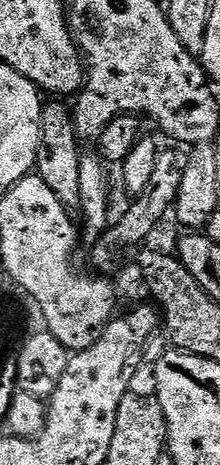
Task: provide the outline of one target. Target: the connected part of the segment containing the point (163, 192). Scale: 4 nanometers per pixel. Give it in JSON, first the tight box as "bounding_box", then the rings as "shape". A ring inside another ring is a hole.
{"bounding_box":[90,151,183,274],"shape":[[[160,151],[155,157],[155,165],[153,166],[153,174],[149,177],[149,186],[140,196],[134,197],[130,202],[131,205],[127,208],[127,213],[120,218],[119,221],[112,223],[107,231],[100,236],[90,249],[91,264],[103,274],[111,274],[115,268],[115,255],[118,252],[123,252],[126,248],[138,249],[139,243],[142,240],[147,240],[155,232],[155,227],[162,222],[163,219],[168,219],[169,213],[175,207],[175,199],[177,198],[177,190],[181,186],[181,174],[183,166],[181,156],[175,152]],[[103,271],[103,272],[102,272]]]}

